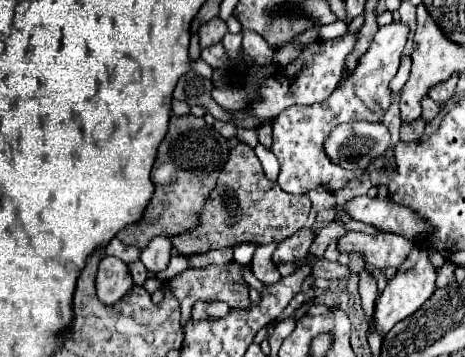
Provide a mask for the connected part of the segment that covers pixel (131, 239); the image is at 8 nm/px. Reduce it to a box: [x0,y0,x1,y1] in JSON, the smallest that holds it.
[116,115,228,249]

